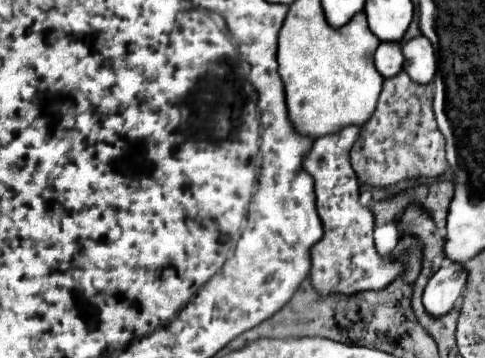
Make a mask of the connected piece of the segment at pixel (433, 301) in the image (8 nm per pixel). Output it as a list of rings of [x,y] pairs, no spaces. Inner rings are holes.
[[[446,264],[442,266],[428,282],[422,302],[426,312],[432,318],[440,318],[448,314],[454,306],[458,296],[462,294],[466,284],[466,270],[462,264]]]

